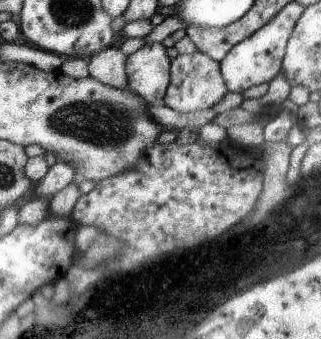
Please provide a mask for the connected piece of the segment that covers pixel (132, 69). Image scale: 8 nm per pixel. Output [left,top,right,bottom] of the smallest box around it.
[127,42,170,107]

